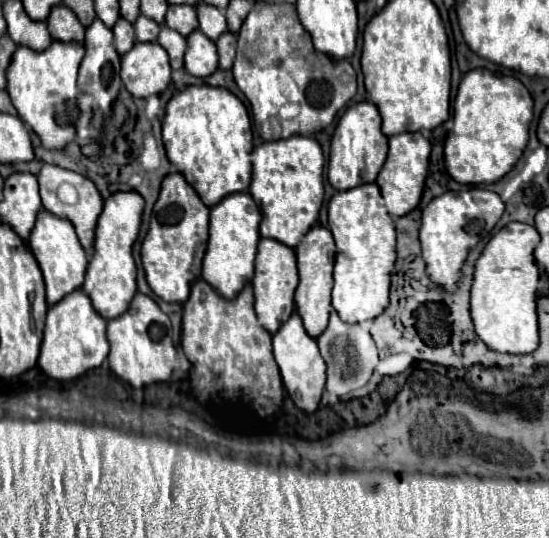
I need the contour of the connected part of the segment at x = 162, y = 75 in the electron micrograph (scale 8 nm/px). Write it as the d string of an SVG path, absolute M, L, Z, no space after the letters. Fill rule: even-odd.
M135 42L135 46L121 56L121 80L135 98L163 92L171 82L171 66L163 46L159 46L159 42Z

